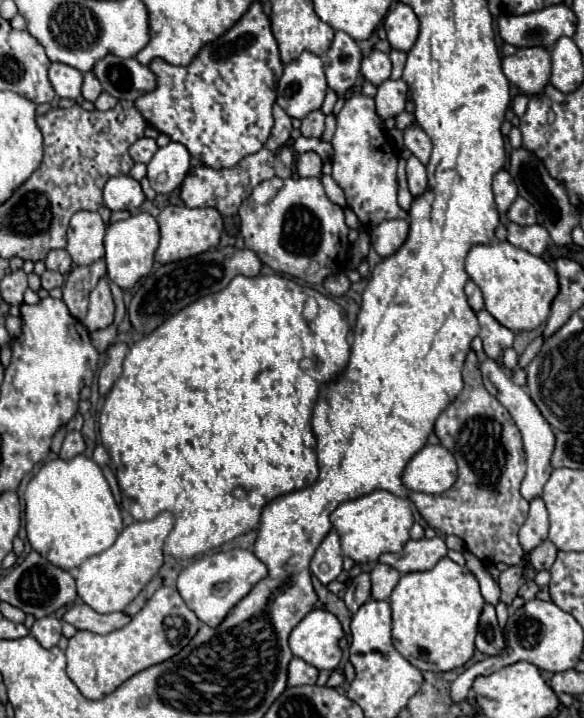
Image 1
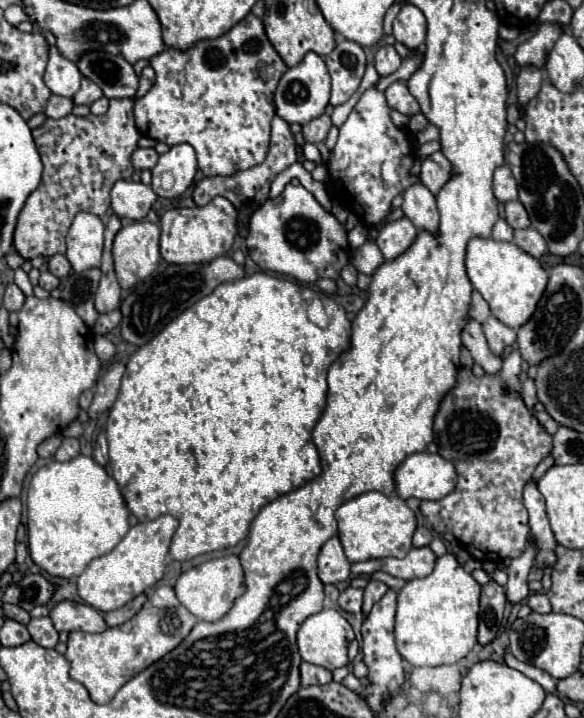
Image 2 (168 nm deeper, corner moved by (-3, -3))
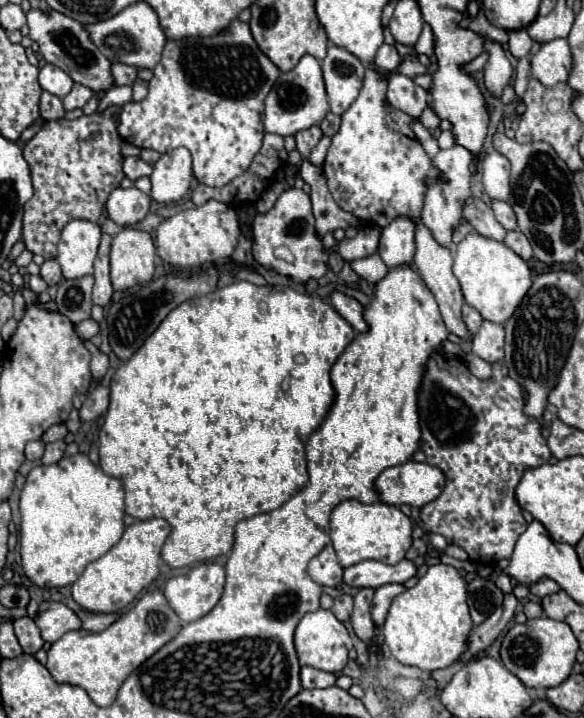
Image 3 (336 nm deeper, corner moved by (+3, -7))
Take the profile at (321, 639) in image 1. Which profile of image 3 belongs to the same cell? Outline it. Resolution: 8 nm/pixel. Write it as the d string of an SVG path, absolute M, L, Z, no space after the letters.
M317 610L317 612L307 612L301 622L297 624L295 630L295 650L299 656L301 666L313 666L317 670L325 670L325 672L333 672L339 674L345 664L347 664L347 654L349 648L353 648L351 636L347 632L347 628L343 626L343 622L339 622L331 610Z

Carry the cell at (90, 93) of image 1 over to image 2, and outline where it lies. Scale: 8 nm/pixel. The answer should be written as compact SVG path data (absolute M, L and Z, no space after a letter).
M83 78L83 80L81 80L81 88L79 88L79 92L75 94L73 102L75 102L75 104L91 106L91 104L93 104L95 100L99 100L101 96L103 96L101 88L99 88L95 82L91 82L89 78Z

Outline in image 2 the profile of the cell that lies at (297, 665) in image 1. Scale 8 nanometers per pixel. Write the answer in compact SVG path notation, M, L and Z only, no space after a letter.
M301 662L301 686L311 686L311 684L327 684L331 682L331 672L321 668L321 666L315 666L315 664L309 664L309 662Z

